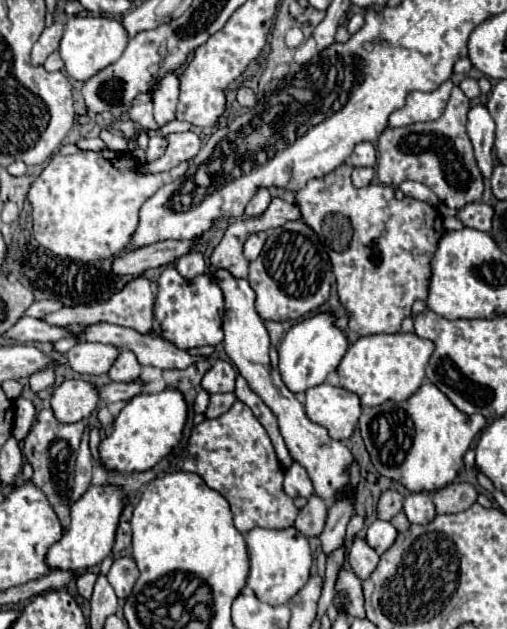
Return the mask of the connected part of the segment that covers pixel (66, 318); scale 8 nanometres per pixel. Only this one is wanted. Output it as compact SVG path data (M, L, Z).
M136 277L130 283L126 283L120 291L112 293L106 301L94 299L90 303L82 303L82 305L74 305L74 307L62 307L60 311L54 311L50 315L46 315L44 319L48 323L54 325L90 325L90 323L98 323L98 321L106 321L106 323L114 323L114 325L122 325L122 327L130 327L142 335L150 335L152 333L152 317L154 317L154 297L152 297L152 283L146 277Z

